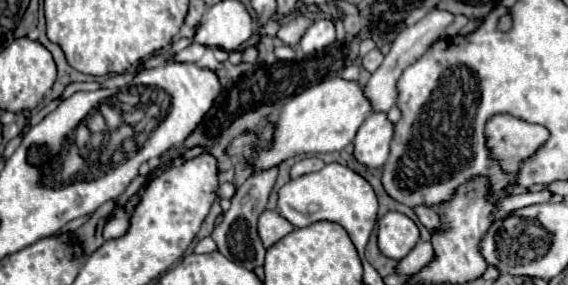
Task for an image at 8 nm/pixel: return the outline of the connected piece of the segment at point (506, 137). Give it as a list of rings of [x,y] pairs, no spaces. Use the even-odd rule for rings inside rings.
[[[498,115],[488,121],[486,137],[492,155],[502,163],[502,167],[506,171],[516,171],[520,169],[522,159],[534,155],[550,137],[550,131],[542,125],[526,123],[512,115]]]

